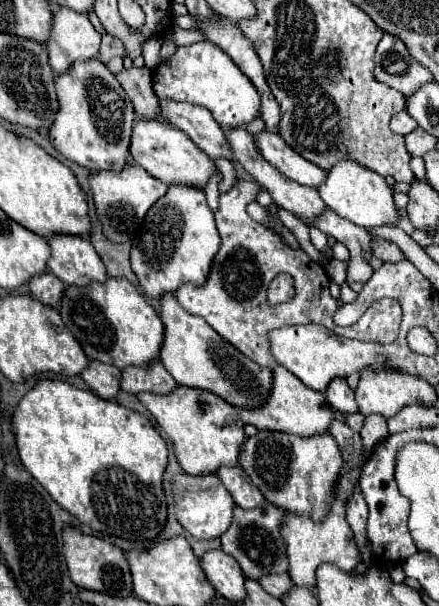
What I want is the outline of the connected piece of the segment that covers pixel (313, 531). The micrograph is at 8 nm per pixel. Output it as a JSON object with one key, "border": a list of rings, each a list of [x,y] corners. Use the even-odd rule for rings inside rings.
{"border":[[[357,468],[353,472],[349,472],[349,470],[341,472],[337,496],[335,496],[333,506],[331,506],[331,510],[329,510],[329,514],[327,514],[327,518],[323,522],[313,522],[309,518],[285,512],[283,536],[285,536],[285,542],[287,542],[289,576],[291,576],[293,584],[313,588],[315,586],[315,570],[319,568],[319,564],[325,564],[325,562],[335,564],[343,572],[353,572],[355,566],[361,562],[361,552],[359,552],[359,548],[357,548],[357,544],[353,540],[353,530],[349,528],[349,524],[345,520],[345,498],[351,492],[353,482],[361,476],[359,472],[361,472],[361,468]]]}

